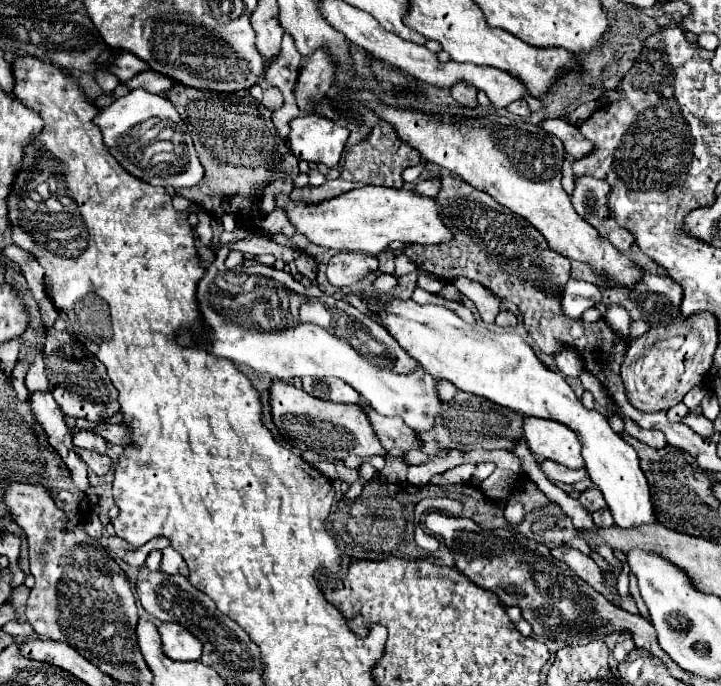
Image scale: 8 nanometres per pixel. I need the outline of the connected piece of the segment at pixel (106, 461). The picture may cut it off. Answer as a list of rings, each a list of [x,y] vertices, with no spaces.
[[[74,448],[74,450],[86,462],[86,466],[98,476],[104,476],[106,472],[112,470],[112,460],[106,454],[92,454],[90,450],[82,450],[82,448]]]

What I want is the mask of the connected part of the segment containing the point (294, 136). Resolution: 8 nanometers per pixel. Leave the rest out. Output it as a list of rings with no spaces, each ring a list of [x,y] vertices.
[[[312,112],[290,122],[288,144],[298,160],[336,168],[348,134],[348,128]]]

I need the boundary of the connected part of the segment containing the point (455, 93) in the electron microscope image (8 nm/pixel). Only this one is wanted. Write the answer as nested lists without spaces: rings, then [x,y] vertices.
[[[456,86],[456,88],[452,88],[452,98],[462,108],[474,108],[474,106],[478,106],[476,94],[478,92],[473,86]]]

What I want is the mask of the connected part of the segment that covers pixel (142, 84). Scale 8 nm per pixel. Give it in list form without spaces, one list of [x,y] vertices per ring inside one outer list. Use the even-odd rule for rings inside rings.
[[[144,70],[144,72],[136,74],[134,78],[130,78],[128,82],[124,82],[124,86],[128,90],[144,88],[144,90],[148,90],[152,94],[164,94],[166,90],[170,90],[172,86],[176,86],[176,82],[170,80],[170,78],[166,78],[166,76],[162,76],[162,74],[158,74],[158,72],[154,72],[154,70]]]

